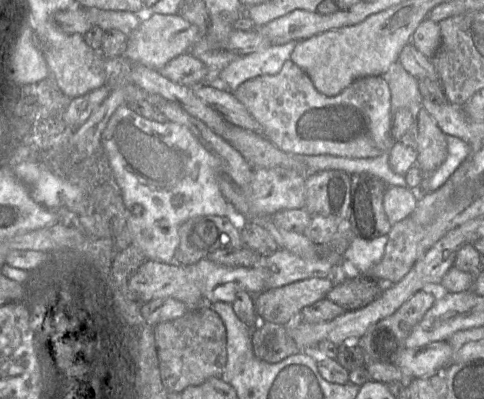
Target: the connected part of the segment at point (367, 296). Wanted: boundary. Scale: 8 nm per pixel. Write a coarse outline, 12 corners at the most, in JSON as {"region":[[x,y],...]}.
{"region":[[351,274],[325,298],[351,311],[376,300],[386,285]]}

